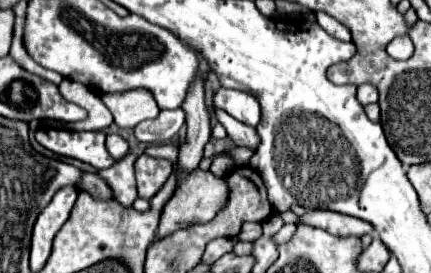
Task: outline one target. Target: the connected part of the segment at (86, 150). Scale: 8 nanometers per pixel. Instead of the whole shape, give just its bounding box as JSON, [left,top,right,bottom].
[38,129,114,169]

